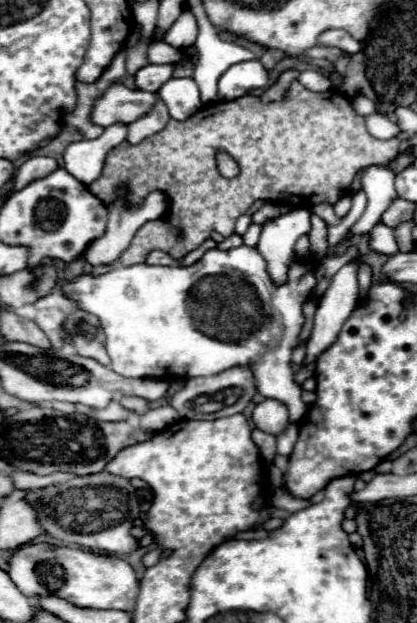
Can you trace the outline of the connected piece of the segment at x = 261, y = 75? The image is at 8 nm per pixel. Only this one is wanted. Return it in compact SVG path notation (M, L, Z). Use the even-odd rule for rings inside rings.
M258 59L242 61L224 71L224 75L218 79L218 99L238 99L248 89L264 87L268 81L268 71L260 65ZM230 83L234 83L234 93L230 91Z

